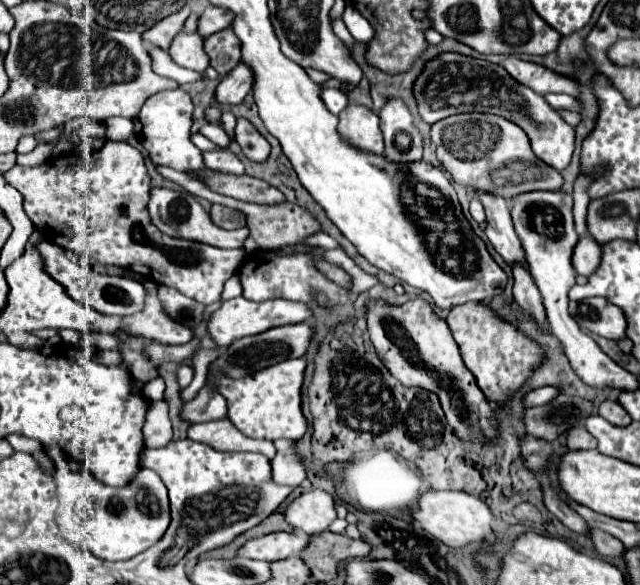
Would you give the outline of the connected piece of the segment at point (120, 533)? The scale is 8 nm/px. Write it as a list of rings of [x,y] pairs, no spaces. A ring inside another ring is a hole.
[[[63,452],[49,458],[55,466],[55,472],[51,476],[53,484],[57,484],[57,526],[59,536],[65,542],[79,546],[83,552],[93,552],[101,560],[117,562],[145,552],[145,548],[151,548],[151,544],[159,542],[167,532],[171,522],[169,498],[167,488],[157,472],[141,468],[137,478],[127,488],[95,488],[89,492],[89,486],[93,486],[89,484],[93,476],[89,476],[89,472],[80,472],[75,460],[69,460]],[[139,508],[153,510],[145,512]],[[83,546],[89,549],[81,549]]]

